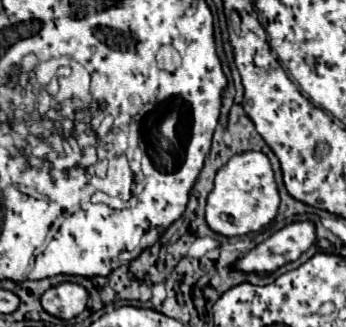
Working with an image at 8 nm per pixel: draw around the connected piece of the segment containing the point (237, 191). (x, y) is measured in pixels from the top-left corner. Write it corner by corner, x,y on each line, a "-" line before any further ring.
248,151
234,155
216,173
214,189
206,201
206,223
214,233
222,237
240,237
266,227
276,217
278,205
280,195
268,157
258,151

